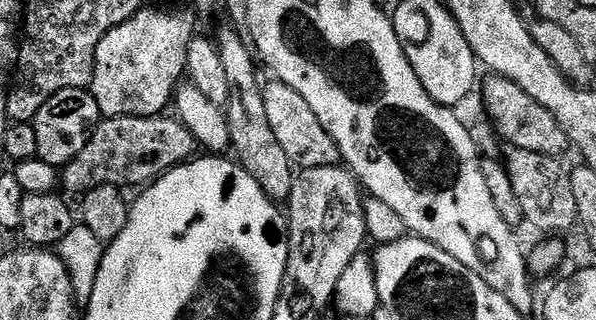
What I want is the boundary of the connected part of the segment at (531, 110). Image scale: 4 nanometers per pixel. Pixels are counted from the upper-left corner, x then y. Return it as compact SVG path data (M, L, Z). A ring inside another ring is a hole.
M490 75L481 82L482 101L486 104L486 113L494 120L498 133L507 141L507 146L524 151L536 151L536 155L548 155L561 158L565 149L571 148L570 141L566 138L564 127L556 123L552 111L548 107L540 107L528 91L522 90L512 79L504 79L497 75Z

